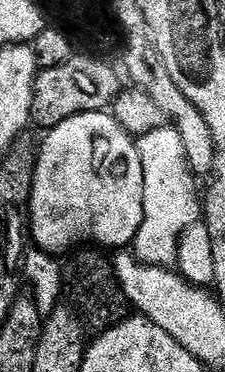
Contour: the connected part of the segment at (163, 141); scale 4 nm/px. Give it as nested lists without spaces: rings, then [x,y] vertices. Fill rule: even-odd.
[[[146,133],[135,141],[144,171],[144,222],[137,231],[132,252],[148,265],[168,268],[177,263],[179,238],[188,226],[201,221],[204,208],[196,192],[197,179],[188,166],[184,142],[178,133],[164,133]]]

